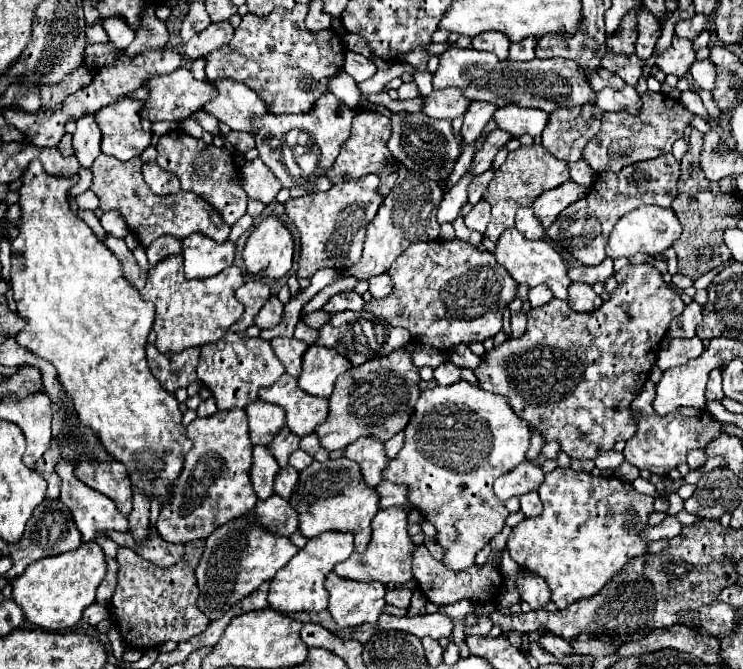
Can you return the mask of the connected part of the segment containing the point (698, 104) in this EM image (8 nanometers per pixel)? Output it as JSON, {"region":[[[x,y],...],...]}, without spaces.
{"region":[[[686,91],[686,93],[682,93],[682,97],[680,97],[680,103],[690,111],[690,113],[700,113],[702,117],[708,117],[706,113],[706,109],[704,109],[704,105],[702,105],[702,99],[696,95],[696,93],[692,93],[692,91]]]}

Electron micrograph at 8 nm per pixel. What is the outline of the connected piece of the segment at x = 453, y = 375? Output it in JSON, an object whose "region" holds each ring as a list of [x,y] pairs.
{"region":[[[446,361],[446,363],[442,363],[440,367],[434,369],[434,379],[436,379],[438,385],[456,383],[456,381],[460,381],[460,369],[454,363]]]}

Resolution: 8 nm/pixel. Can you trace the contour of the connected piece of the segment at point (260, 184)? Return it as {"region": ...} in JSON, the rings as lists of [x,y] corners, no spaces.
{"region":[[[260,159],[246,161],[246,165],[240,169],[240,179],[248,197],[258,199],[266,205],[270,205],[276,199],[278,191],[282,189],[280,181]]]}

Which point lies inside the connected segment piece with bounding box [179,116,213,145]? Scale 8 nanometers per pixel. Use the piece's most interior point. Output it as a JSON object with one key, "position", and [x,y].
{"position":[190,125]}

